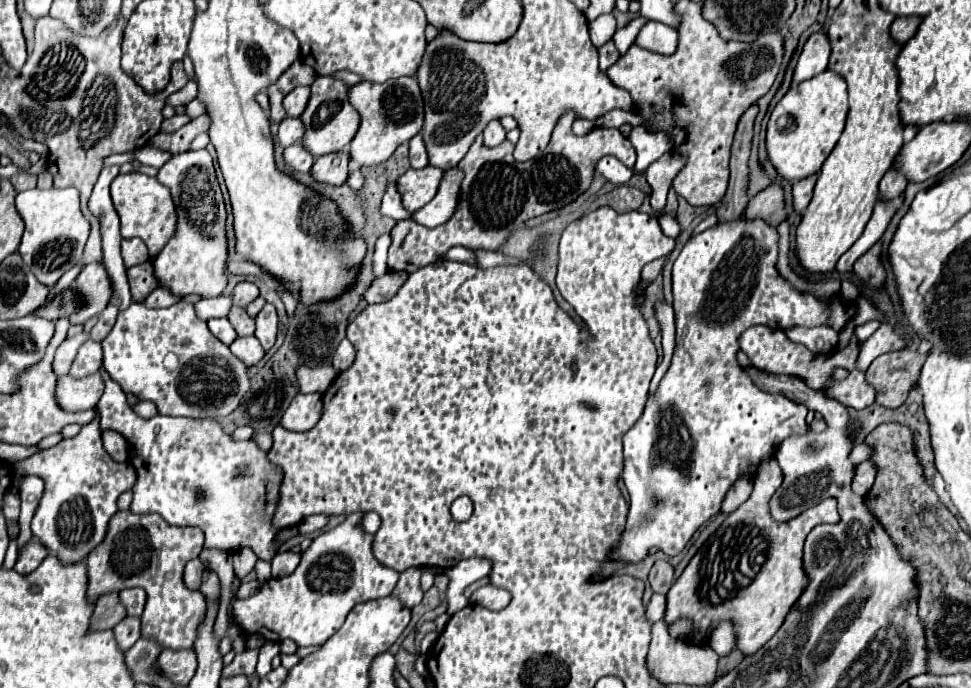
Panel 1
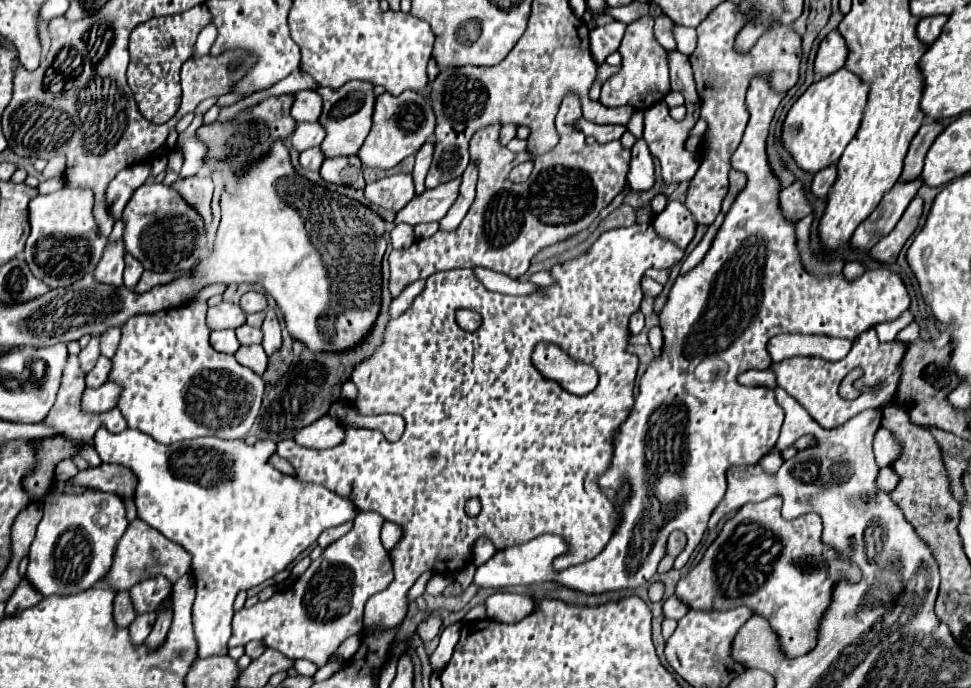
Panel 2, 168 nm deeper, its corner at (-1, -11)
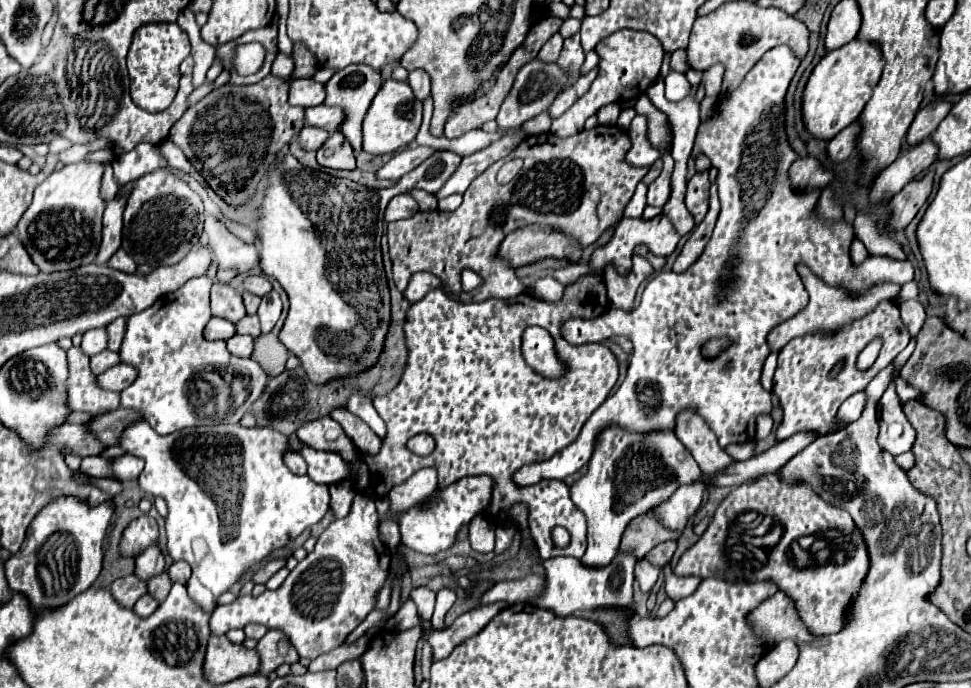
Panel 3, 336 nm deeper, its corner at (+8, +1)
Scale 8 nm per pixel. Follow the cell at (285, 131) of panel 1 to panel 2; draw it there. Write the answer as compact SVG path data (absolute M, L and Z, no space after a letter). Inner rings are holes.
M299 123L295 133L291 135L291 143L295 149L305 151L307 147L317 147L325 139L325 129L319 123Z

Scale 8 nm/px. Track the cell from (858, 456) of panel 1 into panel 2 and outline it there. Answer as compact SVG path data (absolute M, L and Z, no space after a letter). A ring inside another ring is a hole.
M881 427L877 431L875 443L873 443L873 451L875 451L875 459L877 459L879 467L889 467L891 461L899 459L899 455L901 455L899 441L885 427Z

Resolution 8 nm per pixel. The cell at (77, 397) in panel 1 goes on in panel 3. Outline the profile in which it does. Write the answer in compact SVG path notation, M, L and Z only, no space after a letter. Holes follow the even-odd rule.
M116 365L104 373L100 373L96 377L96 383L100 389L106 389L106 391L116 391L120 393L124 387L128 387L132 381L136 379L136 369L130 367L130 365Z

